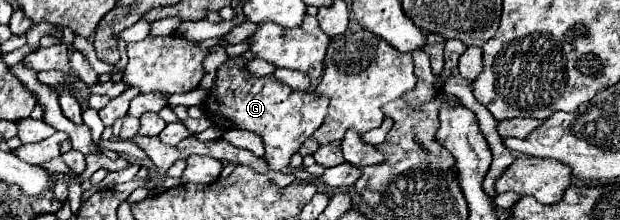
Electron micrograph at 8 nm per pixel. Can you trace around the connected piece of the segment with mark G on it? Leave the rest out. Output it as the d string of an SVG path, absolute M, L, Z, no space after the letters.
M236 56L228 58L218 68L210 94L204 100L204 114L218 128L240 128L258 134L266 148L266 162L272 170L282 170L322 124L326 118L328 102L330 100L326 96L294 90L274 80L274 76L250 76L246 70L246 60L242 56Z

